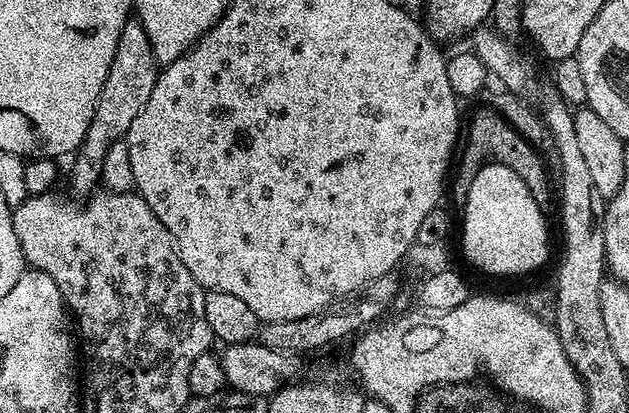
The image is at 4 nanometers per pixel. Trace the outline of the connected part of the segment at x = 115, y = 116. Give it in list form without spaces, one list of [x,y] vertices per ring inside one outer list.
[[[137,18],[126,20],[120,33],[120,41],[116,45],[116,57],[112,57],[112,65],[108,69],[108,77],[100,89],[100,97],[96,101],[94,116],[90,122],[88,133],[73,156],[74,164],[70,167],[70,187],[81,197],[86,197],[95,190],[98,178],[102,175],[102,162],[114,142],[125,140],[132,121],[148,105],[148,97],[152,97],[154,83],[158,80],[160,64],[154,58],[152,45],[148,41],[148,33],[144,33],[144,25]]]

